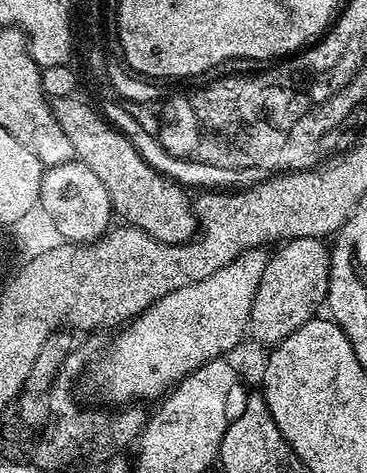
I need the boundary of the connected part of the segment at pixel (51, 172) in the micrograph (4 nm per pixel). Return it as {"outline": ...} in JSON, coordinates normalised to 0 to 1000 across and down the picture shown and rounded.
{"outline":[[[210,334],[180,338],[169,347],[134,349],[117,362],[104,427],[131,444],[174,501],[213,516],[253,516],[278,505],[305,474],[294,402],[262,368]]]}

